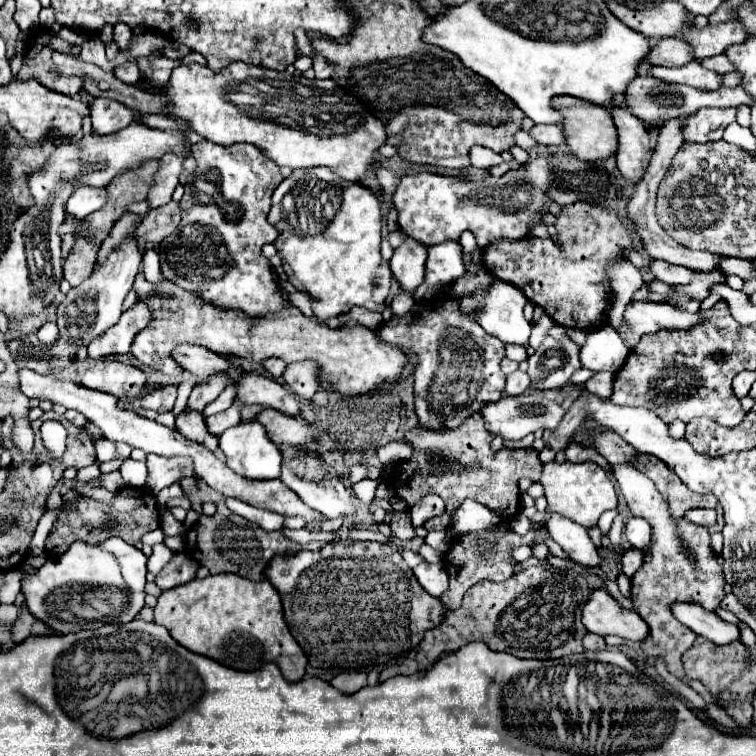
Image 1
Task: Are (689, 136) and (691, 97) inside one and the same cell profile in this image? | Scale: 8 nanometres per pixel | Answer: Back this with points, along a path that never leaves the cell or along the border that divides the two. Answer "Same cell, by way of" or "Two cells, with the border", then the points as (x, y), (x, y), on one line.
Two cells, with the border (681, 119), (694, 115), (695, 113), (698, 113), (701, 109), (736, 109)

